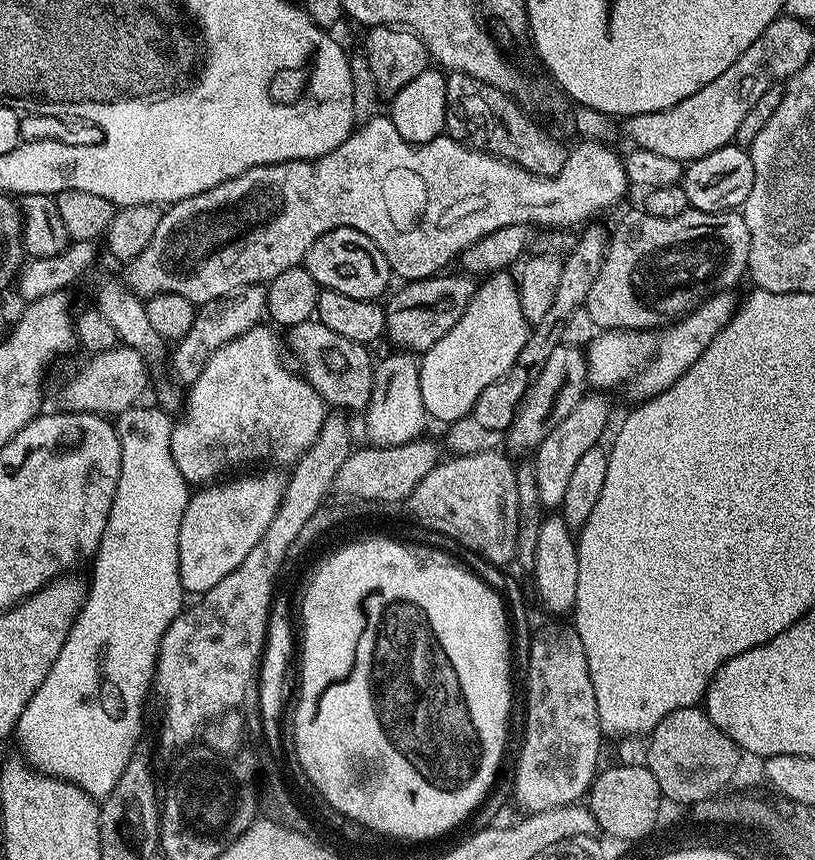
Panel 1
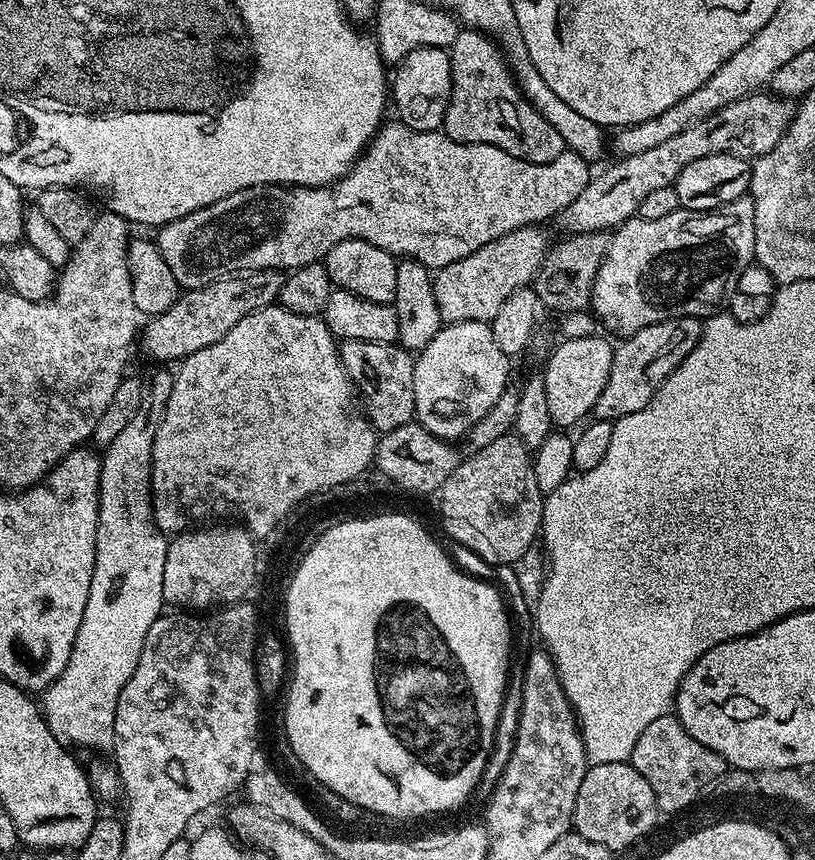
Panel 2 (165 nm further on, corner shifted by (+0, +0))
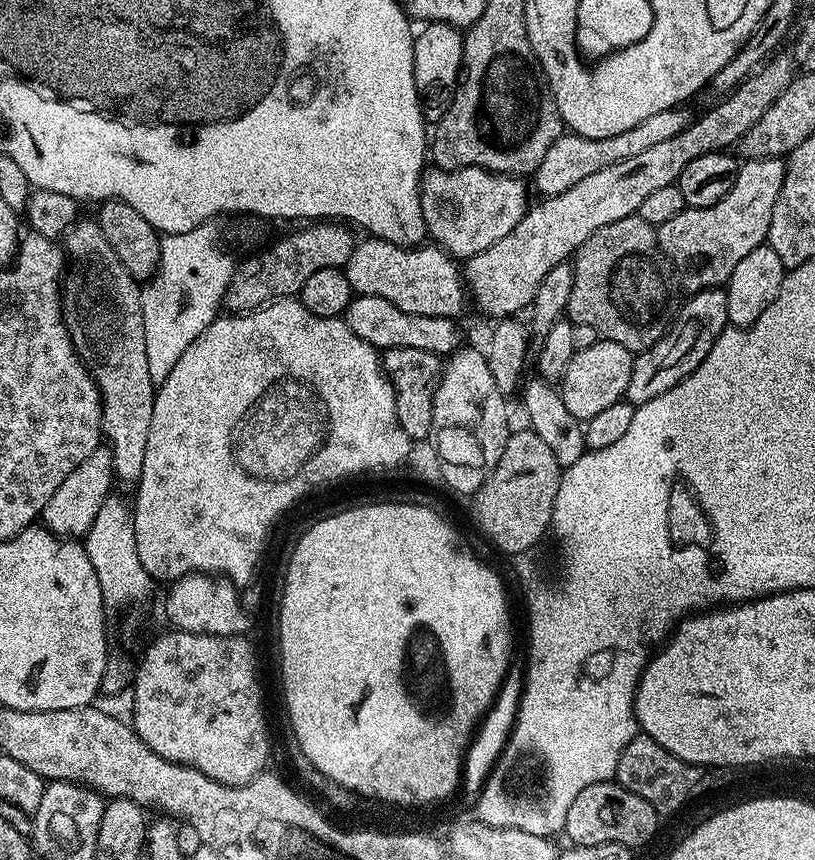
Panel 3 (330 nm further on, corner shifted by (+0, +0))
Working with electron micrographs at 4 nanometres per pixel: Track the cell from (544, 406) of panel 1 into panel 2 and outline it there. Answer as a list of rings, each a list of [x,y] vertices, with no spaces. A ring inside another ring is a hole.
[[[603,335],[561,339],[560,345],[548,356],[548,365],[542,369],[542,375],[546,382],[546,402],[550,406],[550,418],[557,429],[568,430],[571,424],[579,425],[585,419],[583,416],[595,409],[598,394],[602,394],[602,386],[606,386],[606,378],[610,378],[614,351],[613,341]]]

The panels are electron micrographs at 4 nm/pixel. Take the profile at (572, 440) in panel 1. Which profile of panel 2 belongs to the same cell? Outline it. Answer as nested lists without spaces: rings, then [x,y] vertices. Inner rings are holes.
[[[683,316],[670,318],[666,322],[658,322],[654,326],[646,326],[646,330],[638,330],[632,336],[625,336],[615,345],[610,366],[610,378],[606,378],[606,386],[602,386],[602,394],[598,394],[598,402],[594,409],[597,420],[618,421],[626,418],[626,414],[634,414],[642,410],[654,398],[654,394],[670,378],[670,374],[698,346],[702,324],[697,317]]]

